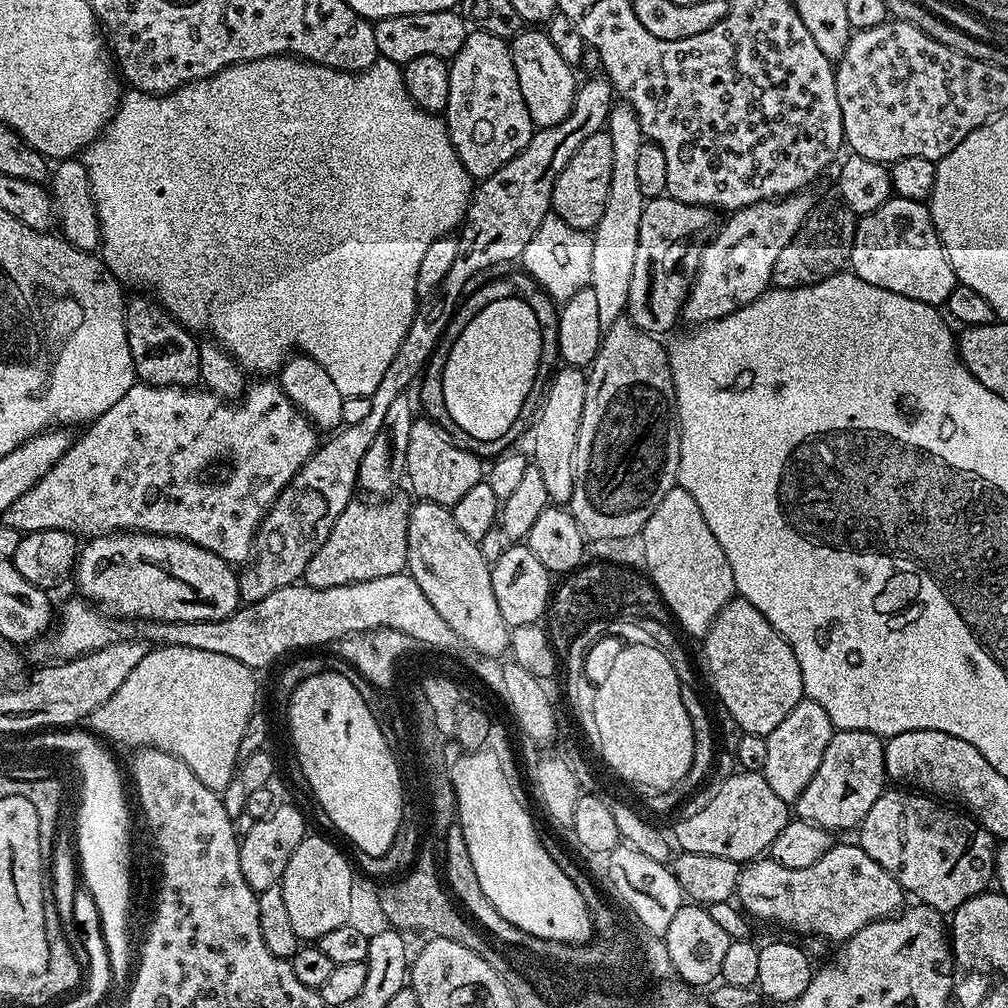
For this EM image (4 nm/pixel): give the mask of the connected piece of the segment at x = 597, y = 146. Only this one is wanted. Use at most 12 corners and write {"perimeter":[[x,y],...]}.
{"perimeter":[[590,134],[554,182],[551,211],[595,229],[606,210],[614,146]]}

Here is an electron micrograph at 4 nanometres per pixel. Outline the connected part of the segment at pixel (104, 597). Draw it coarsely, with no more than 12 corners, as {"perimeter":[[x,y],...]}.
{"perimeter":[[93,536],[79,595],[129,622],[225,620],[237,569],[177,536]]}

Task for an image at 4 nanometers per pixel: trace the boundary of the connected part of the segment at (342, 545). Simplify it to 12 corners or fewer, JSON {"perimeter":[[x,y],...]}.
{"perimeter":[[400,494],[338,514],[302,580],[346,586],[408,567]]}

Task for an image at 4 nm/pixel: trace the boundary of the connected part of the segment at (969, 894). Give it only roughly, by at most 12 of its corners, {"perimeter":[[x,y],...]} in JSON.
{"perimeter":[[885,790],[860,848],[938,913],[994,884],[971,815]]}

